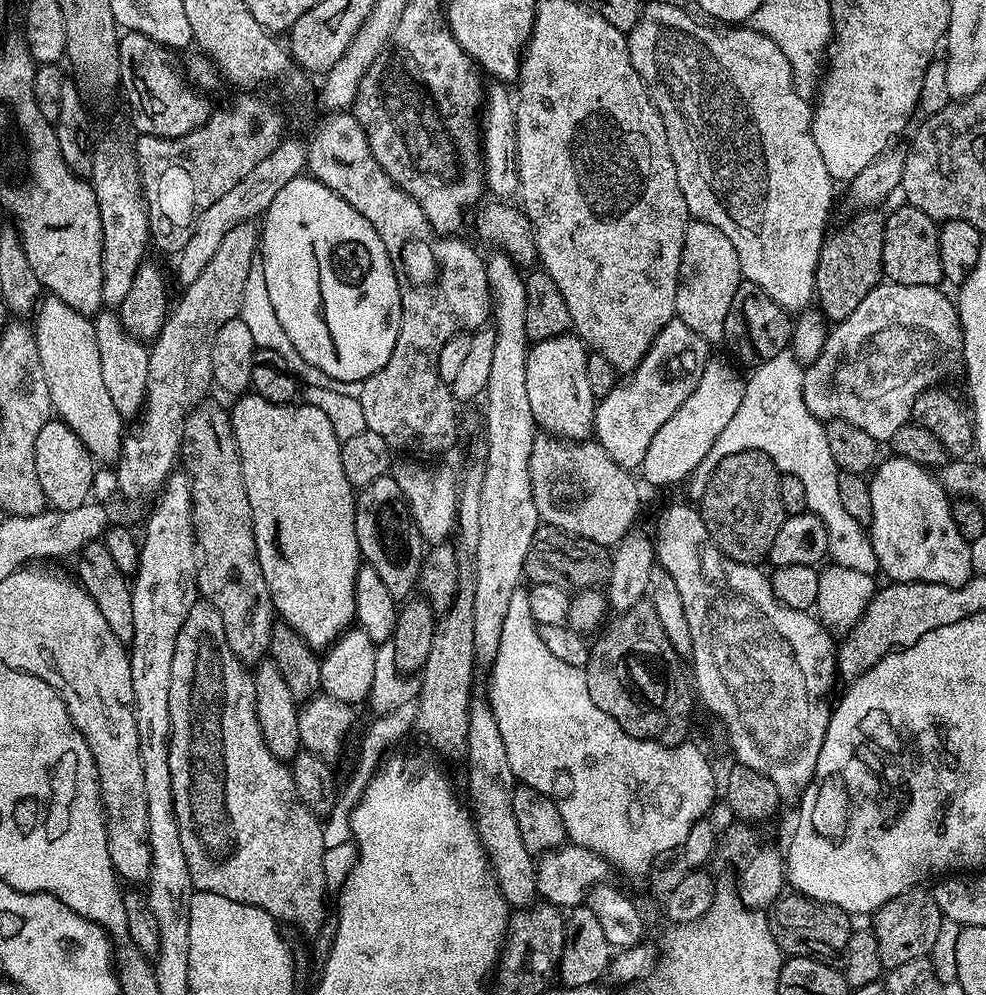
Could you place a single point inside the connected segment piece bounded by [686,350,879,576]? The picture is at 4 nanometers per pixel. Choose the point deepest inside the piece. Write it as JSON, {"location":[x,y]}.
{"location":[773,418]}

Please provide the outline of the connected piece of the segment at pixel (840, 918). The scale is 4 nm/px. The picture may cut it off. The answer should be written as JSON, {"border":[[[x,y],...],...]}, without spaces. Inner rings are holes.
{"border":[[[781,895],[767,913],[768,925],[781,953],[785,957],[809,956],[825,962],[835,961],[835,956],[837,959],[846,950],[846,942],[850,942],[850,934],[854,931],[853,917],[838,906],[811,900],[809,896],[791,895]]]}

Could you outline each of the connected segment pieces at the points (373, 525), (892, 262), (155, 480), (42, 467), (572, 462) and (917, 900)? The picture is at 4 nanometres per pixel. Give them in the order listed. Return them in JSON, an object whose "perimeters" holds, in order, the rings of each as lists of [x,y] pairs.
{"perimeters":[[[[391,474],[374,478],[370,486],[359,489],[356,497],[356,533],[363,563],[374,566],[396,601],[403,601],[417,591],[424,565],[426,545],[404,492],[398,490]]],[[[901,203],[901,208],[896,208],[892,213],[887,213],[884,222],[884,241],[882,242],[883,275],[891,283],[902,286],[937,286],[944,280],[942,274],[942,254],[938,246],[940,229],[937,221],[930,218],[930,214],[922,214],[919,206],[911,203]]],[[[240,223],[222,239],[222,244],[202,274],[180,292],[180,301],[177,304],[175,301],[162,330],[151,341],[140,425],[129,436],[127,433],[123,437],[119,457],[114,464],[116,484],[122,495],[146,496],[152,490],[154,492],[177,467],[184,419],[214,388],[214,338],[226,322],[239,317],[242,290],[246,290],[246,278],[250,278],[250,270],[257,260],[257,225]]],[[[58,418],[44,423],[34,444],[34,456],[44,499],[54,510],[74,510],[89,501],[96,464],[67,423]]],[[[537,434],[534,438],[534,446],[530,450],[530,490],[534,494],[534,506],[538,506],[538,514],[541,521],[546,524],[552,524],[555,528],[561,528],[562,531],[570,536],[575,536],[582,540],[593,540],[605,546],[615,546],[633,531],[632,523],[636,520],[636,515],[640,512],[640,488],[636,485],[636,480],[631,471],[622,466],[618,466],[618,462],[614,462],[614,458],[610,458],[610,454],[606,454],[606,450],[601,444],[596,443],[595,439],[586,440],[561,440],[560,437],[551,434]]],[[[924,886],[898,894],[881,906],[871,920],[870,927],[878,938],[879,953],[882,954],[885,969],[931,957],[934,944],[938,941],[938,932],[945,922],[943,914],[938,910],[938,902],[934,902],[931,891]]]]}

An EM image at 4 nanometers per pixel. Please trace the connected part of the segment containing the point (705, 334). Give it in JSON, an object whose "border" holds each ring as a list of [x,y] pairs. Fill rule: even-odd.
{"border":[[[693,219],[684,232],[683,252],[680,259],[676,288],[676,316],[690,330],[710,344],[724,337],[726,314],[741,282],[738,252],[730,238],[712,223]]]}

